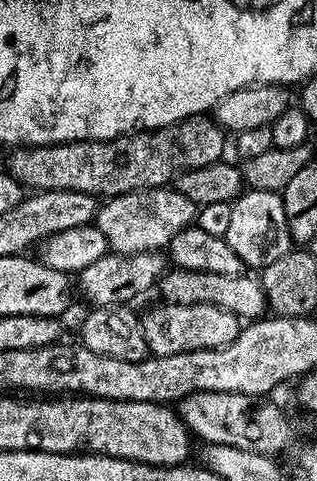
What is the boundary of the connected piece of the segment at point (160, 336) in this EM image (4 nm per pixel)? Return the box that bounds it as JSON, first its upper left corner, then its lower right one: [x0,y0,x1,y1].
[142,303,241,357]

